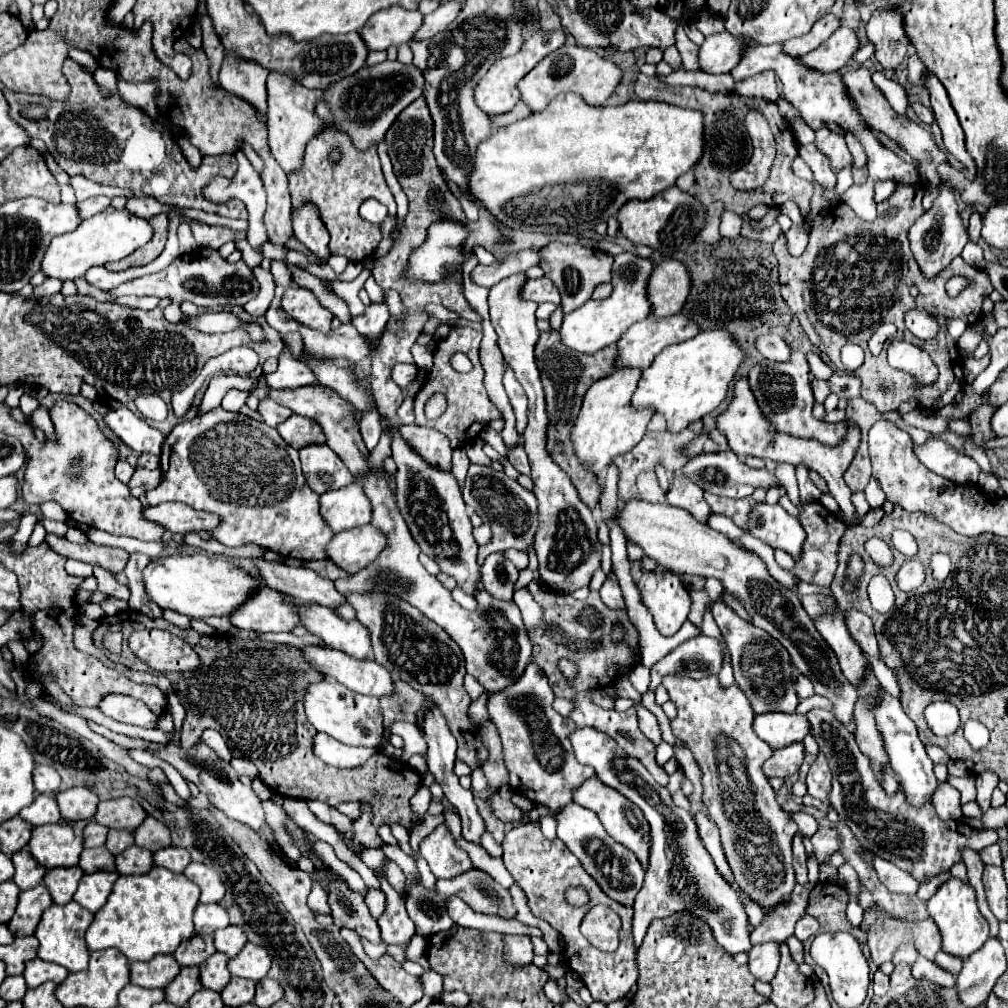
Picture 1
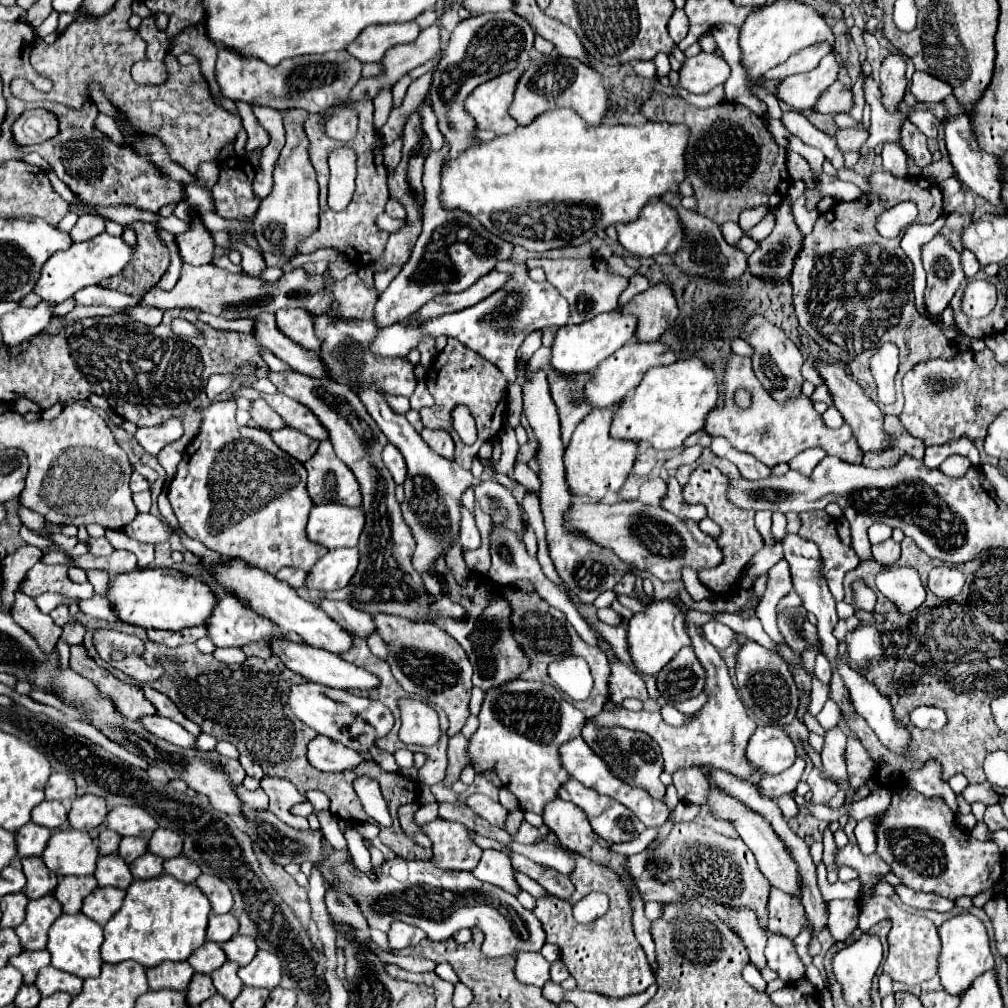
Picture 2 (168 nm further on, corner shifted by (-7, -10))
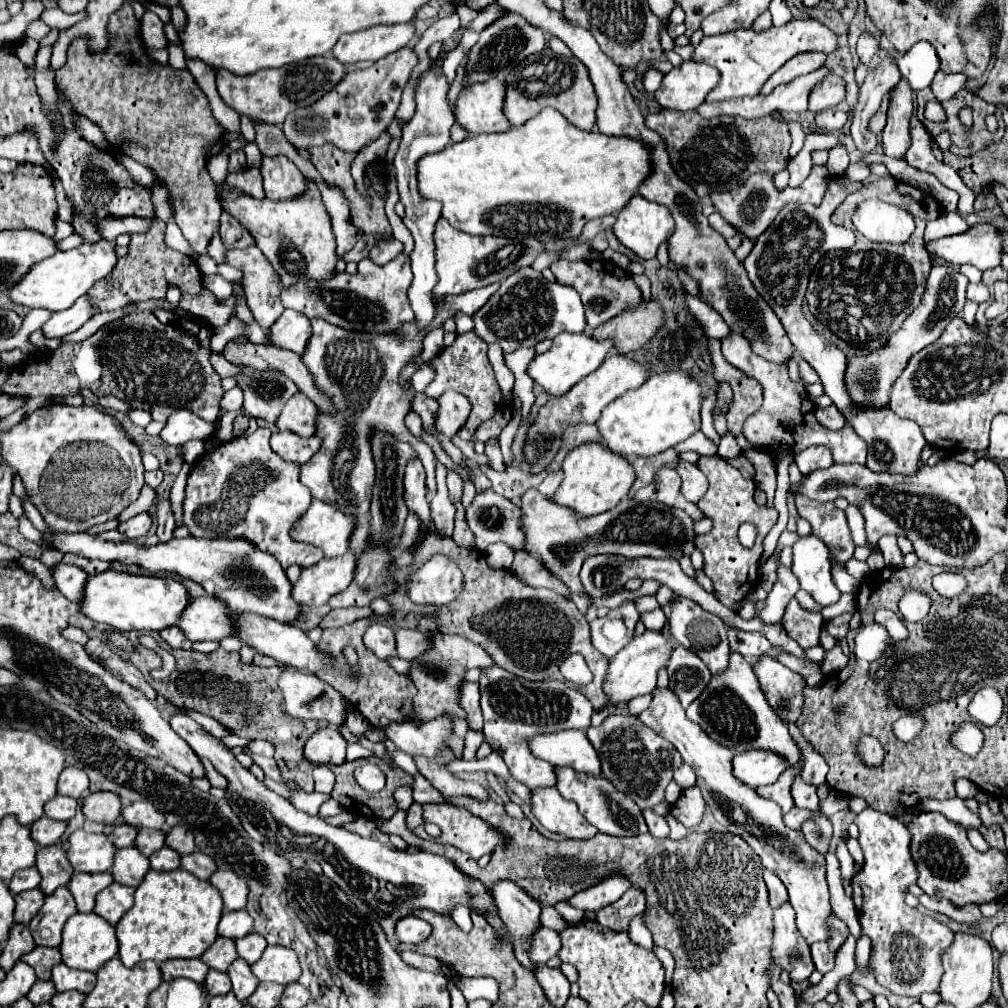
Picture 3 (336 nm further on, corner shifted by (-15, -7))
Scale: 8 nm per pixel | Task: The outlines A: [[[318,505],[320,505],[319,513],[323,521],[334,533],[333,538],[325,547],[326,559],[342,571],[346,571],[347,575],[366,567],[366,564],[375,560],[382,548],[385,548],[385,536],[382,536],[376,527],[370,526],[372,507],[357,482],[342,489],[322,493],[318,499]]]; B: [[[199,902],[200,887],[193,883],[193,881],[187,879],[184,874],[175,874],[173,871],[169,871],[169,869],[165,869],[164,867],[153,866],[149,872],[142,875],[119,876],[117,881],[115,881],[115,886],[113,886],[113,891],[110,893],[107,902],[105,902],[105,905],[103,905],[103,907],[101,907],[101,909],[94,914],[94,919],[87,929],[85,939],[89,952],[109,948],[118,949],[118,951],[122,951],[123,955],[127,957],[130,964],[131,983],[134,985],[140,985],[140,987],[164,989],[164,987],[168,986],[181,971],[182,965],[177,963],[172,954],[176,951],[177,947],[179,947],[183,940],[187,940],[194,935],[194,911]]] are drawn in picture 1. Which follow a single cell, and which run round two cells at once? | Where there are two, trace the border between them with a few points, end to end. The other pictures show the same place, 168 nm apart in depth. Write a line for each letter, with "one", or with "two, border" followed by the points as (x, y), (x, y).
A: two, border (369, 524), (354, 526), (334, 534)
B: two, border (171, 954), (155, 954), (147, 960), (135, 960), (129, 963)

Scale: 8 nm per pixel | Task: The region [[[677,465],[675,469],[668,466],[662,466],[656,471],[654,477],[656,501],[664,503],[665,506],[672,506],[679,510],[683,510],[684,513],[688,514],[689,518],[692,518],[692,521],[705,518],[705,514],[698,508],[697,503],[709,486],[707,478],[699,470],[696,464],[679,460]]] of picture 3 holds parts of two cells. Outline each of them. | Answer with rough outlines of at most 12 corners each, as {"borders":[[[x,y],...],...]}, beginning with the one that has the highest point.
{"borders":[[[679,460],[681,492],[697,504],[709,486],[696,464]],[[662,466],[654,477],[656,501],[705,518],[681,492],[676,469]]]}

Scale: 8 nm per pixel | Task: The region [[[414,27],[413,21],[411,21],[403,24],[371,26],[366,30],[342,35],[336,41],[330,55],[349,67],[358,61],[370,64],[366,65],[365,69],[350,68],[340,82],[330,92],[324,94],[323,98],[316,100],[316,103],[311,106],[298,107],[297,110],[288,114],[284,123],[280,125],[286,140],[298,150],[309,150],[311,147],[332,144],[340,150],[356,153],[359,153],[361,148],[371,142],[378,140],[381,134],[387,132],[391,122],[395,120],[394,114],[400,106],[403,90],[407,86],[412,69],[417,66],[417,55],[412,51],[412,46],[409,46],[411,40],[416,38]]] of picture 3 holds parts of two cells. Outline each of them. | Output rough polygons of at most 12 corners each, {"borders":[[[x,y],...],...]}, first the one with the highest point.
{"borders":[[[413,21],[342,35],[330,55],[352,67],[409,46]],[[417,55],[350,68],[280,125],[298,150],[359,153],[395,120]]]}

